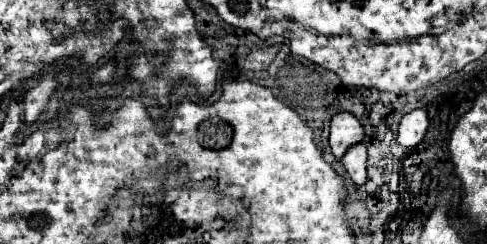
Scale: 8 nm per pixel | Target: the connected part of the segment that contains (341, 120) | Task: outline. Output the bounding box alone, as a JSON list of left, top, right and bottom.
[329,112,365,160]

